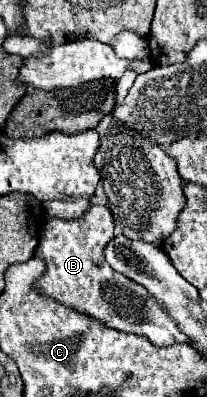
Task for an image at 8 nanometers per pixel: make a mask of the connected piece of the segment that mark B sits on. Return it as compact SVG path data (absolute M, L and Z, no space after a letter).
M91 206L79 220L47 220L41 236L37 254L45 260L47 270L37 280L37 288L53 296L55 300L71 306L83 314L93 316L109 328L141 334L149 338L155 346L169 346L173 342L189 342L185 334L181 334L175 322L165 314L165 310L157 304L157 300L139 284L131 282L127 276L115 272L107 262L103 248L115 236L113 216L107 206Z

